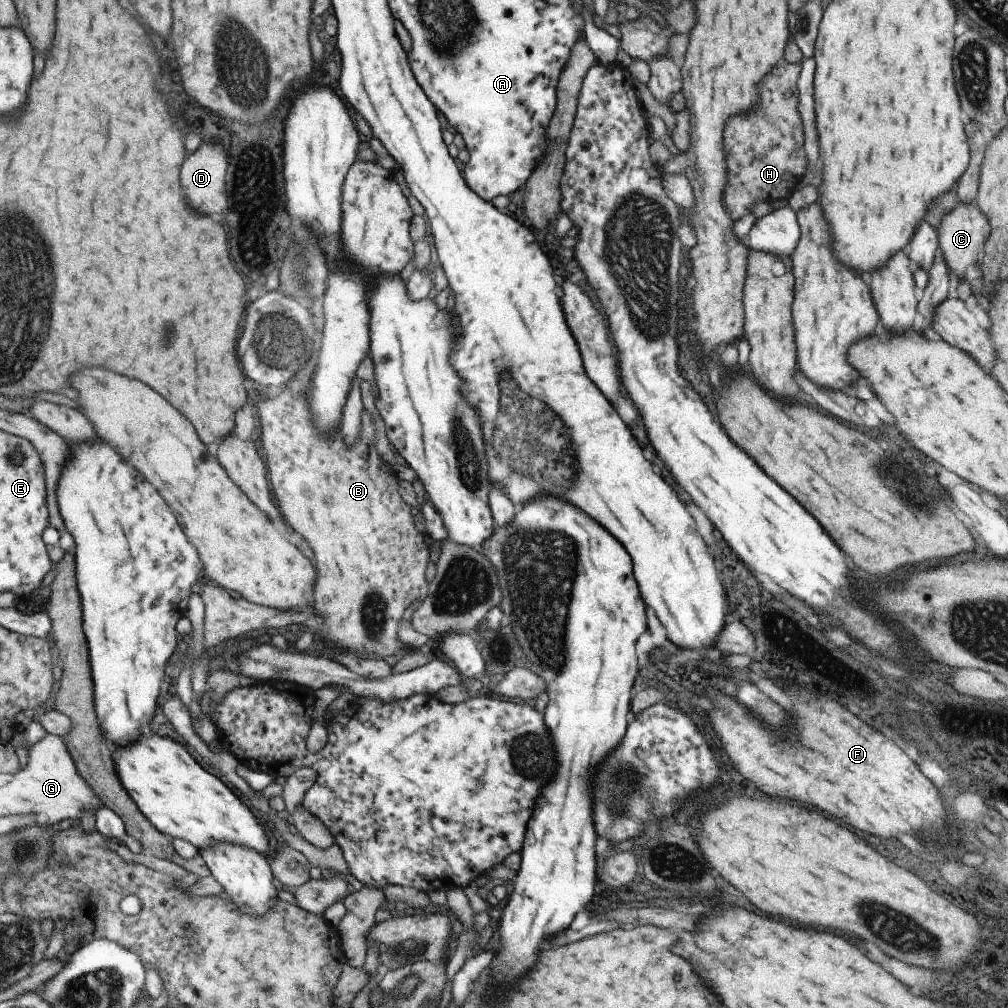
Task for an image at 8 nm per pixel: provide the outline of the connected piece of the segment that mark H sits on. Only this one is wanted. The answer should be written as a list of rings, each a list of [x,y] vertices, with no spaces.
[[[780,61],[757,82],[757,106],[745,115],[733,116],[725,126],[725,166],[727,184],[723,188],[723,202],[733,220],[749,214],[753,200],[787,199],[791,186],[805,172],[803,152],[803,123],[798,111],[796,80],[800,64]]]

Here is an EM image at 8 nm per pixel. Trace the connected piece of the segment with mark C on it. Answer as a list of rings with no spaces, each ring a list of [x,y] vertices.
[[[958,201],[955,208],[951,210],[951,214],[943,216],[943,220],[939,224],[939,236],[937,236],[939,242],[937,242],[937,246],[939,253],[945,260],[945,264],[947,264],[947,270],[957,280],[963,280],[963,277],[969,278],[969,268],[979,262],[989,232],[989,223],[974,202]]]

